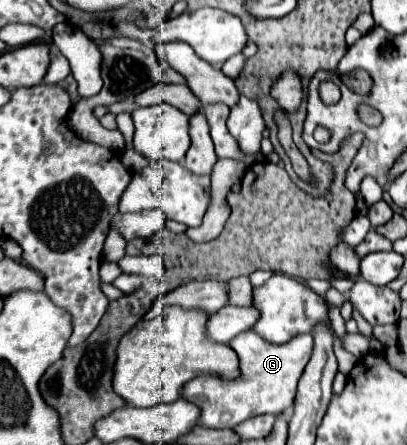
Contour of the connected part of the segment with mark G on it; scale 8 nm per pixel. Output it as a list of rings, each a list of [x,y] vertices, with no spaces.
[[[247,330],[231,340],[231,348],[237,352],[239,362],[241,362],[243,376],[239,380],[221,380],[215,376],[211,376],[211,378],[199,376],[183,386],[181,396],[201,408],[201,418],[199,418],[201,426],[205,426],[205,428],[235,428],[237,424],[241,424],[247,418],[253,418],[259,414],[283,414],[287,408],[293,406],[297,382],[299,382],[299,378],[311,358],[311,352],[313,352],[313,336],[311,334],[293,336],[293,340],[285,342],[285,344],[269,344],[267,340],[261,340],[261,336],[257,336],[257,332]]]

